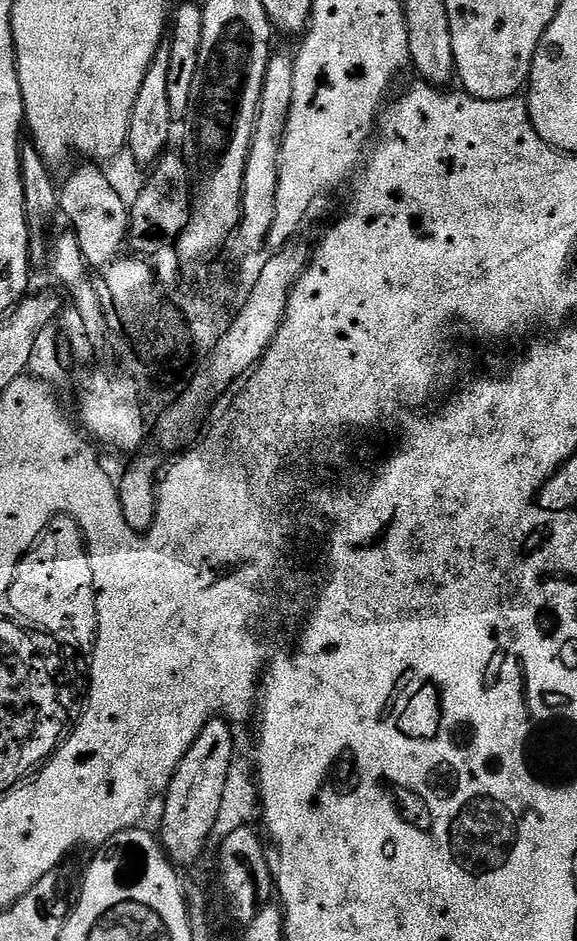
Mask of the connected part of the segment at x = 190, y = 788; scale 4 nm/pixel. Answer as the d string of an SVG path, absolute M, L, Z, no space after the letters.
M213 718L202 726L202 734L194 738L194 746L186 750L174 778L168 783L167 792L163 793L164 816L158 821L158 839L164 845L164 853L169 860L177 866L183 864L196 864L200 860L200 855L204 852L204 847L208 844L208 839L213 839L215 830L215 819L218 816L218 808L222 803L222 792L226 787L227 774L230 772L232 760L238 756L236 746L237 733L232 733L233 725L224 718Z

